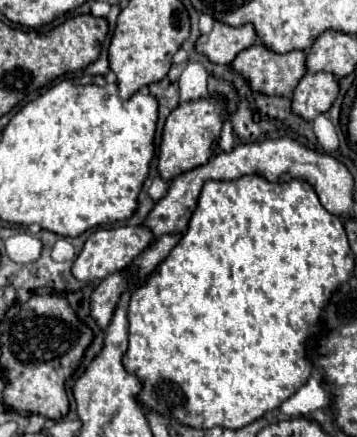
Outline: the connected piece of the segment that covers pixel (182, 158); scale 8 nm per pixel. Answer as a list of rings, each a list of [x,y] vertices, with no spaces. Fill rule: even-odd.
[[[214,97],[182,103],[178,105],[178,109],[174,109],[174,113],[170,113],[162,131],[162,143],[158,153],[158,175],[164,181],[170,181],[198,165],[204,165],[214,155],[214,151],[218,149],[218,135],[224,123],[220,113],[222,105]]]

